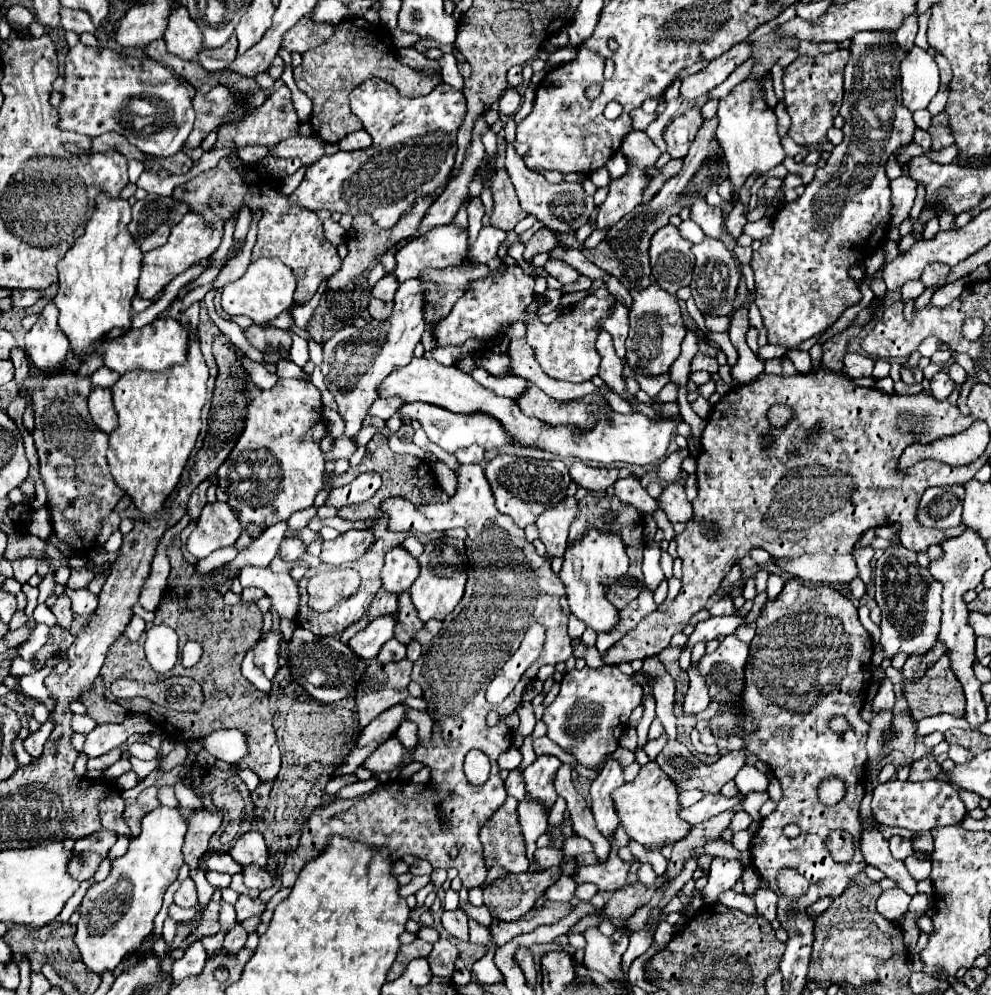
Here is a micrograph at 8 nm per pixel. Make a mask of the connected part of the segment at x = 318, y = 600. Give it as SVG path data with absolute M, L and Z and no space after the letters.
M323 564L319 572L313 575L313 578L309 580L309 606L317 612L327 612L331 610L339 600L343 598L349 598L351 594L357 592L357 588L360 586L360 575L353 570L349 564L342 564L341 566L330 566Z

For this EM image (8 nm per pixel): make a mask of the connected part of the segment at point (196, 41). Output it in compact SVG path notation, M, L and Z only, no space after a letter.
M181 6L169 18L169 26L163 34L163 40L167 44L169 54L175 54L183 60L193 60L197 56L201 48L201 30L189 18L189 12L185 6Z

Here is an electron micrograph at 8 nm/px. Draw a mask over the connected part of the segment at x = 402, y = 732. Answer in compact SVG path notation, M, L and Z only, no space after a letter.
M409 720L401 722L401 726L397 728L395 736L403 742L403 746L407 748L409 754L415 750L415 746L417 746L417 742L419 742L419 738L417 738L417 726L415 726L413 722L409 722Z

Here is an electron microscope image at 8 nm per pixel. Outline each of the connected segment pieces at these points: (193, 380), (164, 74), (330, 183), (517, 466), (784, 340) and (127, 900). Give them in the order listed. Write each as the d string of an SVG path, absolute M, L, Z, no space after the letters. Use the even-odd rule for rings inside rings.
M185 326L185 330L189 332L185 364L177 364L161 372L129 370L113 384L111 390L93 386L89 394L91 418L105 434L109 434L109 470L115 482L133 498L143 516L161 512L165 498L179 482L201 430L201 408L207 396L205 382L209 372L199 348L197 332L189 326Z
M75 44L65 58L63 76L65 76L65 86L61 90L63 100L61 106L57 108L59 112L57 126L61 130L79 132L91 138L101 136L105 132L117 132L123 134L141 152L151 156L163 156L163 158L179 152L181 146L185 144L185 138L188 138L193 130L195 112L191 106L189 90L185 90L185 84L175 76L173 70L167 70L165 66L161 66L151 58L121 56L111 48L93 48L85 44ZM131 96L171 102L171 112L175 114L175 128L165 128L145 137L125 128L119 122L119 114Z
M369 78L361 86L357 86L351 92L351 112L361 118L365 130L371 134L373 144L367 150L355 150L355 152L337 152L333 156L319 158L313 166L307 168L303 182L299 188L289 196L291 206L301 206L307 210L321 210L327 208L329 212L337 210L341 214L369 214L381 228L389 228L397 224L397 218L405 214L405 210L415 202L421 194L431 194L441 186L441 182L447 182L455 152L457 152L457 128L461 126L465 118L465 96L463 92L453 90L445 82L437 86L431 94L419 96L419 98L401 98L397 94L397 88L379 80Z
M507 454L493 456L485 466L485 476L493 490L497 510L501 510L501 514L511 516L519 528L533 524L543 510L549 510L559 504L567 496L565 492L571 482L567 466L561 460L527 460Z
M859 32L859 34L855 34L855 36L851 38L849 52L851 52L851 56L849 56L849 62L847 62L845 74L843 74L843 90L845 90L845 94L843 94L843 104L841 104L841 108L839 108L839 114L845 118L845 124L843 124L843 134L845 134L845 138L843 138L843 142L841 142L839 146L833 148L833 152L831 152L831 156L829 156L827 164L825 164L823 168L817 170L813 182L805 188L805 192L801 194L801 198L799 198L797 202L791 202L791 204L785 204L783 208L779 208L777 216L773 218L773 234L761 242L761 248L759 248L757 252L753 252L753 258L751 258L751 268L753 268L753 272L755 272L755 304L757 304L757 308L759 308L761 316L763 316L763 324L765 324L765 328L767 328L767 332L769 332L769 344L779 344L779 346L795 348L795 346L801 344L803 340L807 340L807 338L811 338L811 336L823 332L823 330L829 328L831 324L835 324L835 320L837 320L851 304L857 304L857 302L861 300L861 292L859 292L855 280L849 278L847 270L849 270L849 266L853 266L855 262L859 262L861 258L865 258L865 256L873 250L873 246L877 246L877 244L867 244L867 246L859 248L859 240L865 240L865 242L883 240L883 236L885 236L885 226L887 226L887 222L889 222L889 212L891 212L891 188L889 188L889 180L887 180L887 176L885 176L885 162L887 162L887 158L889 158L897 148L901 148L901 146L905 146L905 144L909 144L909 142L913 140L915 122L913 122L913 118L911 118L911 112L901 104L901 86L899 86L899 84L901 84L901 82L899 82L899 64L901 64L901 60L907 56L907 52L905 52L901 46L897 46L897 42L895 42L895 38L893 38L891 32Z
M159 806L157 810L147 814L141 824L141 836L131 840L127 854L121 858L115 858L111 874L103 882L97 882L87 890L87 894L81 902L81 908L79 908L81 918L77 922L75 944L77 944L83 964L87 966L89 972L93 972L97 976L103 976L105 972L113 972L127 956L135 954L139 950L141 942L153 932L153 920L161 910L163 894L177 880L179 868L183 866L181 848L183 848L183 838L187 832L187 818L193 814L195 814L193 810L167 808L167 806Z

